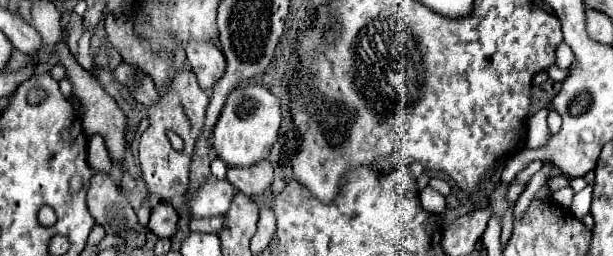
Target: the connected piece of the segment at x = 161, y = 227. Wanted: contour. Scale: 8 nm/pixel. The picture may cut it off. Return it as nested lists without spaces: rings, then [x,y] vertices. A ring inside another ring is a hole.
[[[161,202],[159,206],[153,208],[147,226],[159,238],[173,238],[177,232],[177,222],[179,222],[179,214],[173,210],[173,206]]]

